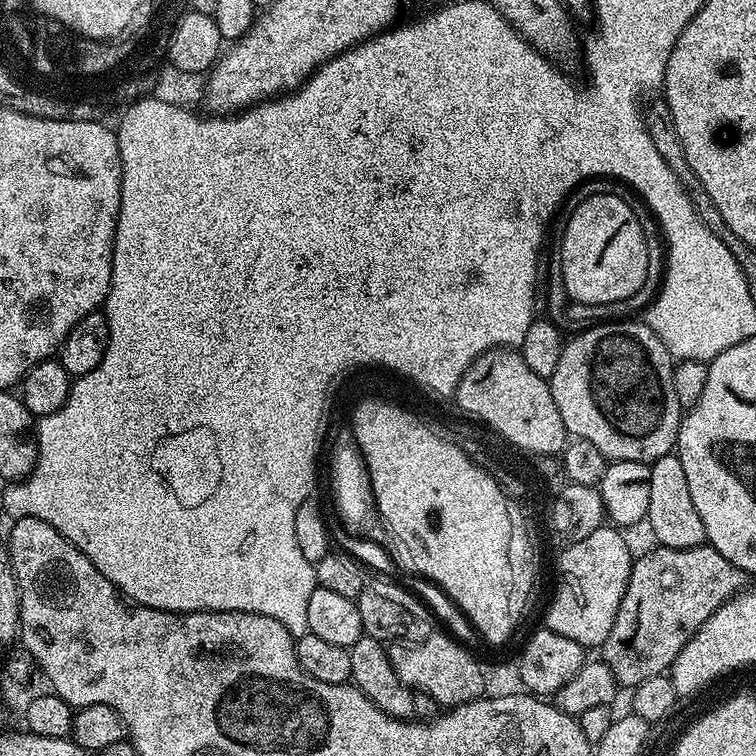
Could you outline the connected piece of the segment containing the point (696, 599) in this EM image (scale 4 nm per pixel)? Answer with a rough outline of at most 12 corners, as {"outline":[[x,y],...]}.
{"outline":[[718,550],[632,561],[602,659],[617,685],[665,675],[745,587]]}

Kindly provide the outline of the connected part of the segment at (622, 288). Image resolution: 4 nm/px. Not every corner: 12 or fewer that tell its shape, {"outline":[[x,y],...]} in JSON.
{"outline":[[615,191],[577,203],[558,251],[569,301],[630,298],[650,267]]}

